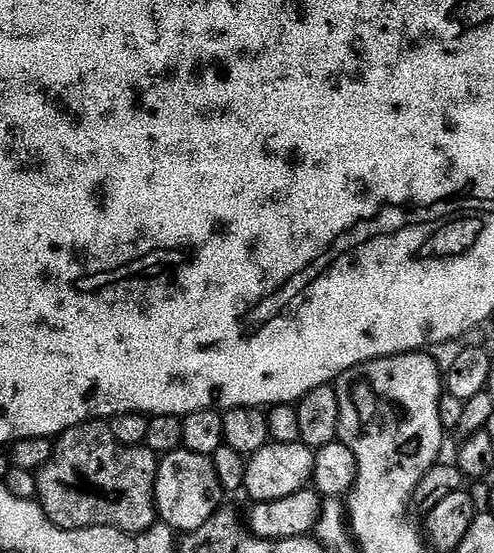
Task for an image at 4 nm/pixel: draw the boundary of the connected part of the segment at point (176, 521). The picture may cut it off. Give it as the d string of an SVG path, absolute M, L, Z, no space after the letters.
M179 448L159 459L160 467L156 473L156 513L163 525L176 532L187 532L200 528L210 520L210 516L218 509L216 501L220 498L220 474L211 457L207 454L195 454L189 450Z

